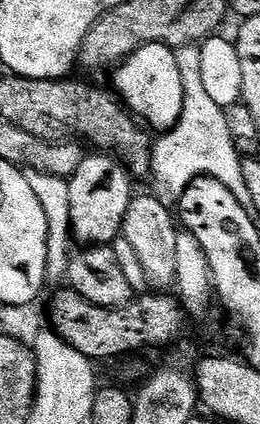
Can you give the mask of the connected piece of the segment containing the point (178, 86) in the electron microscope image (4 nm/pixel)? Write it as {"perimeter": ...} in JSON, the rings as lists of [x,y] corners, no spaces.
{"perimeter":[[[160,43],[145,45],[121,62],[116,72],[114,85],[118,88],[117,96],[135,118],[141,119],[151,130],[165,131],[176,127],[184,107],[184,85],[175,50]]]}

